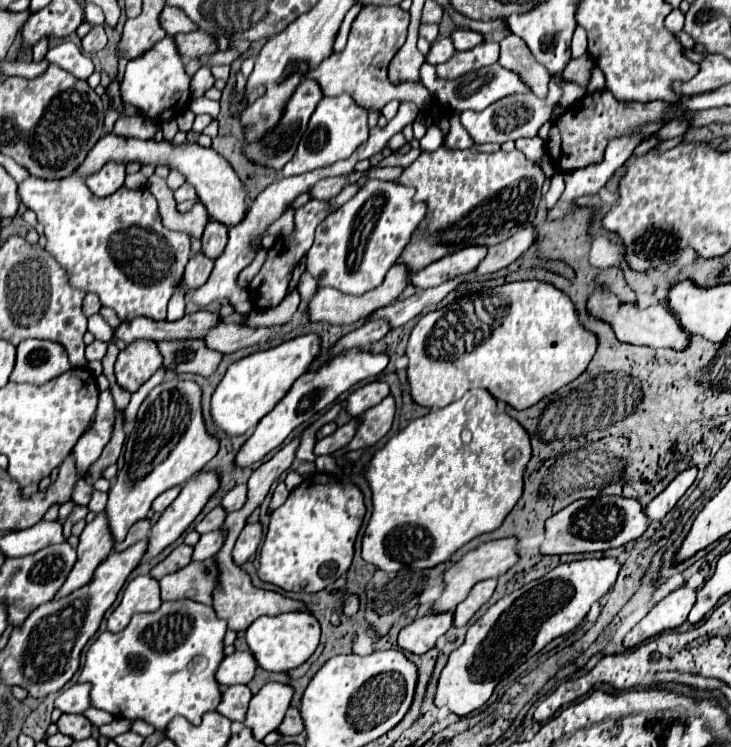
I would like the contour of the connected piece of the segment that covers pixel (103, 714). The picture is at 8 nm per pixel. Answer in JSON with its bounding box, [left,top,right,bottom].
[83,707,115,727]

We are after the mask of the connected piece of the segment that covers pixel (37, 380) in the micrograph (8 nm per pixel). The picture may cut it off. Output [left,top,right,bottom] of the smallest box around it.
[10,339,72,385]

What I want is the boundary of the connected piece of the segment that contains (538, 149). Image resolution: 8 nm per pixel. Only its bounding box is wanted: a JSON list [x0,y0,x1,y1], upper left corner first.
[516,137,544,163]

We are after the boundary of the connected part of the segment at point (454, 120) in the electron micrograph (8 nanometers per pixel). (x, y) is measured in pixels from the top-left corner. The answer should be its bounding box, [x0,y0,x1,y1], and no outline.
[444,113,474,149]

